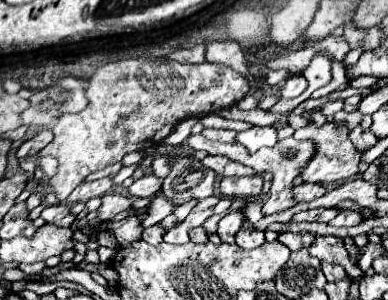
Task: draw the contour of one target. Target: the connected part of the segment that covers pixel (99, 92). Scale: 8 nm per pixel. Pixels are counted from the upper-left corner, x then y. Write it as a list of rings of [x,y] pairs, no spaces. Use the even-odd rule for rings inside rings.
[[[131,58],[109,62],[89,78],[87,98],[89,106],[79,114],[63,114],[53,126],[53,140],[41,150],[41,156],[55,156],[59,160],[59,170],[51,178],[55,196],[65,202],[73,188],[77,188],[91,172],[97,172],[109,164],[121,162],[127,152],[147,150],[157,140],[161,142],[175,126],[187,116],[197,116],[203,112],[219,112],[233,106],[249,92],[249,82],[241,72],[231,70],[223,64],[179,64],[171,60],[149,60],[149,58]]]

